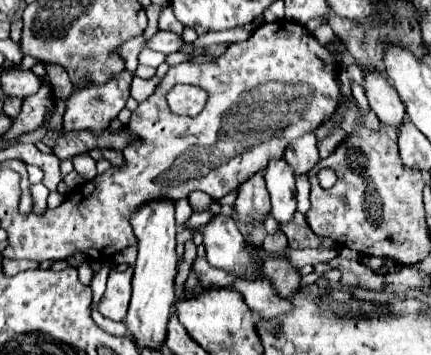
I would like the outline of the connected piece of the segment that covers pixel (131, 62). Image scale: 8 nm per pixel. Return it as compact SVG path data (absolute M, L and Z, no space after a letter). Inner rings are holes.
M139 34L139 36L135 36L135 38L129 38L127 42L123 42L123 44L115 50L115 54L125 62L125 68L127 68L131 74L135 72L135 68L137 68L137 64L139 64L137 56L139 56L139 52L145 48L145 44L147 44L145 36Z

